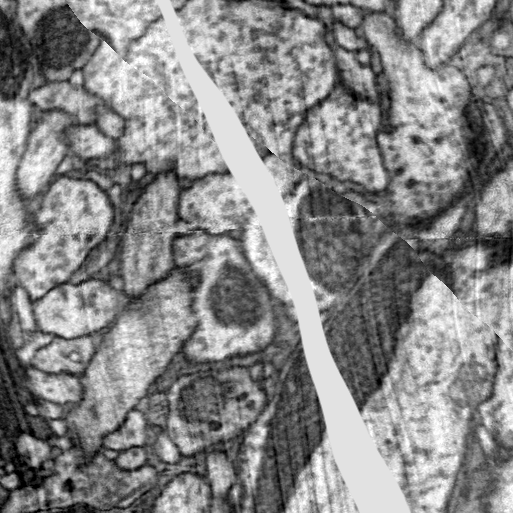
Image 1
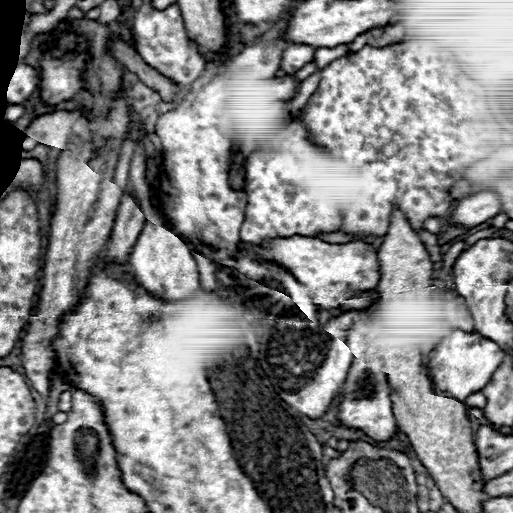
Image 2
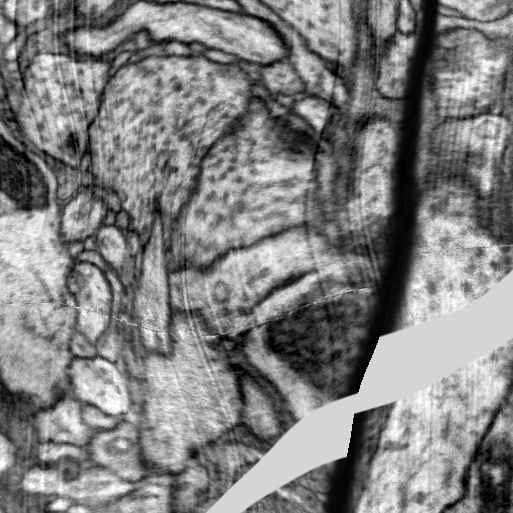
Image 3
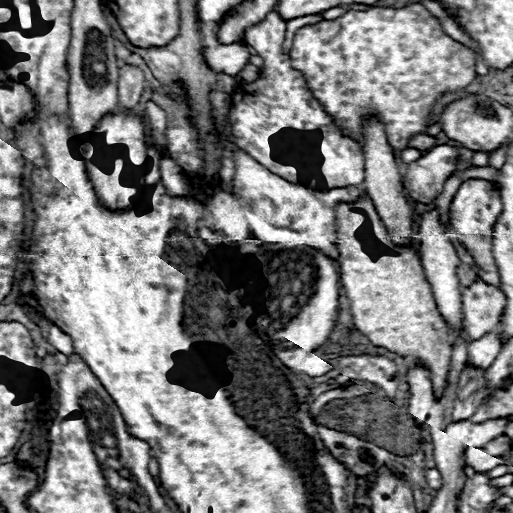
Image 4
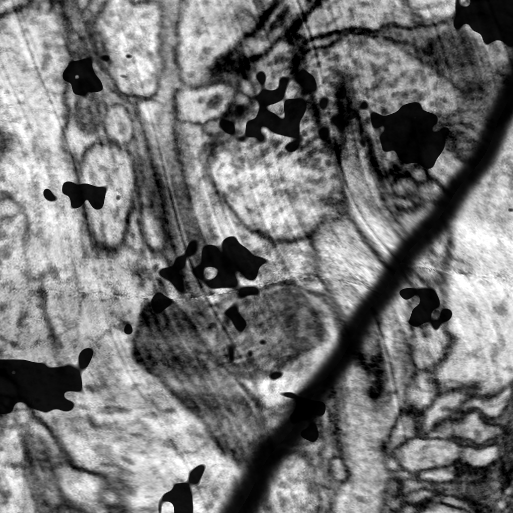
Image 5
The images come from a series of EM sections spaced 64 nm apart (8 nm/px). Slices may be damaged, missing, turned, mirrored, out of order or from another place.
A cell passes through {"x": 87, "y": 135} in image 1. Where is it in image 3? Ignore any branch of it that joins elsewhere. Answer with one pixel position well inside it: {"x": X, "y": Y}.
{"x": 111, "y": 244}

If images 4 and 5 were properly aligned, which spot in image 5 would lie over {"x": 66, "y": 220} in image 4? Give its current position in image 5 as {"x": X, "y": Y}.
{"x": 29, "y": 240}

